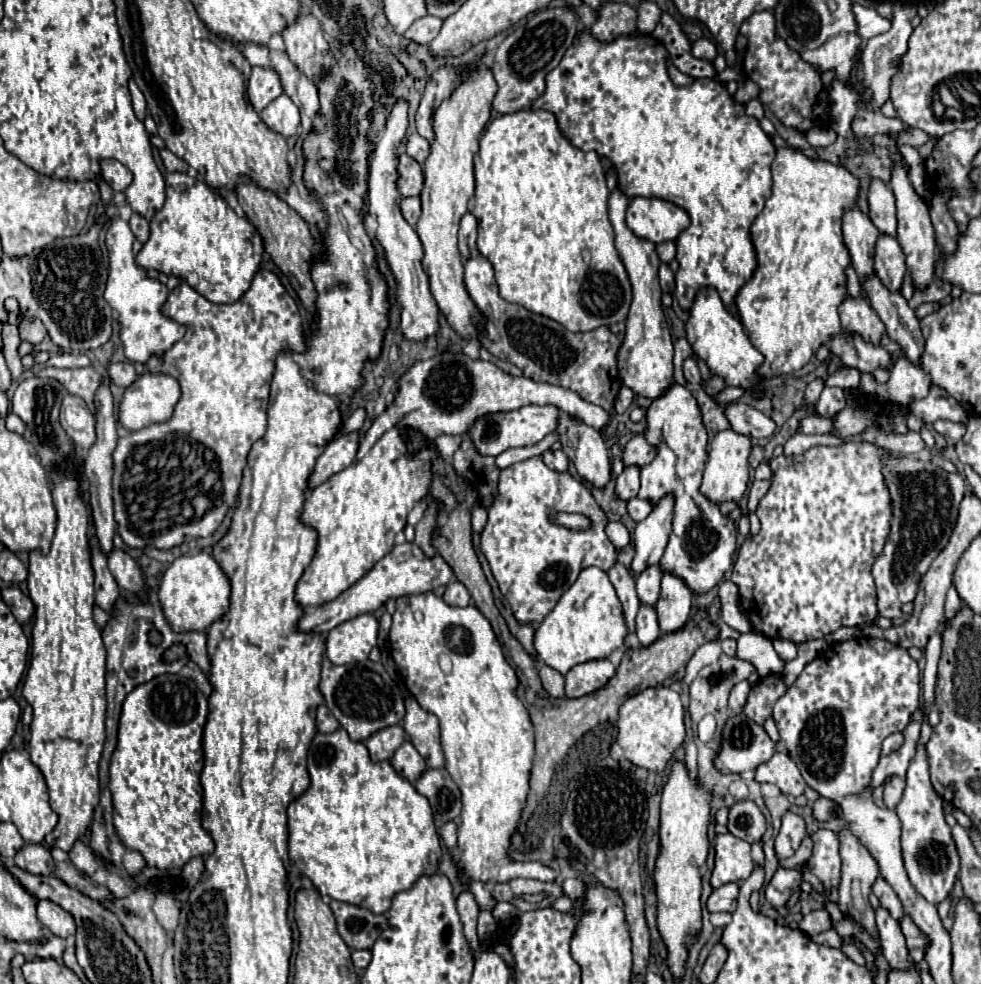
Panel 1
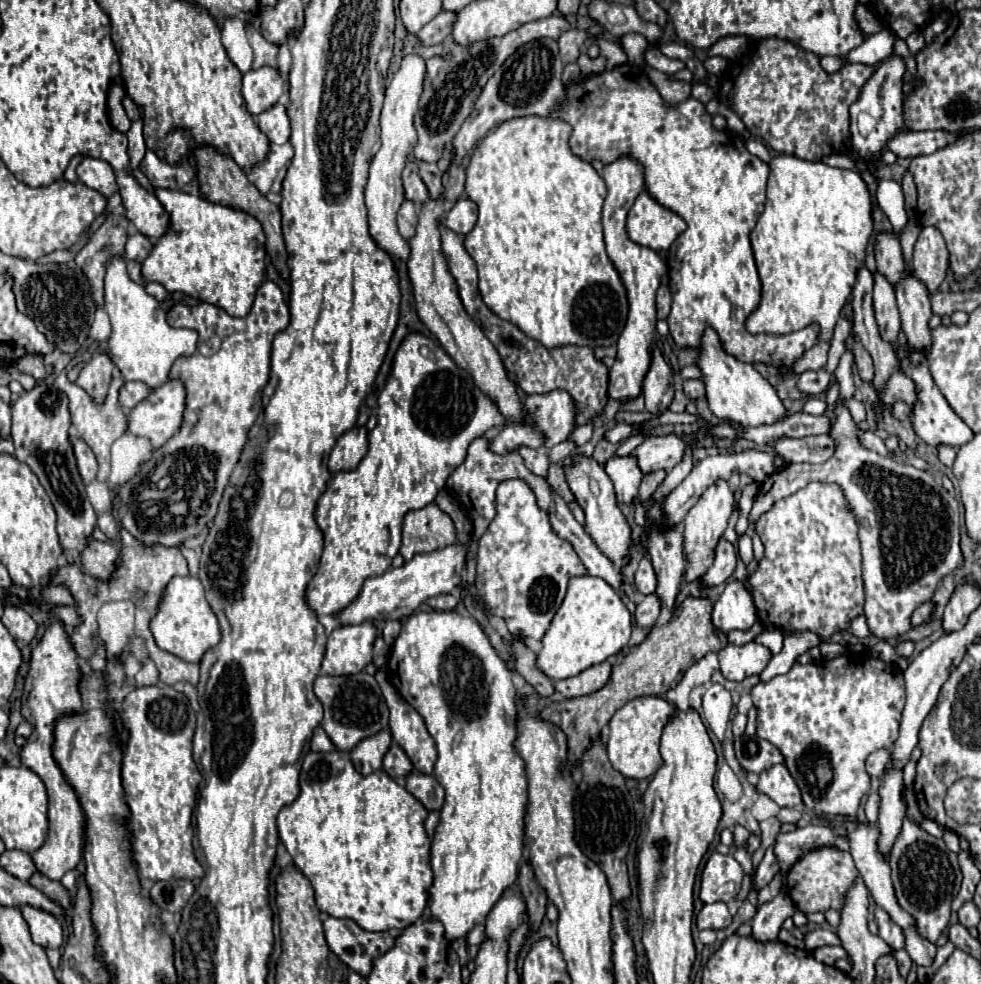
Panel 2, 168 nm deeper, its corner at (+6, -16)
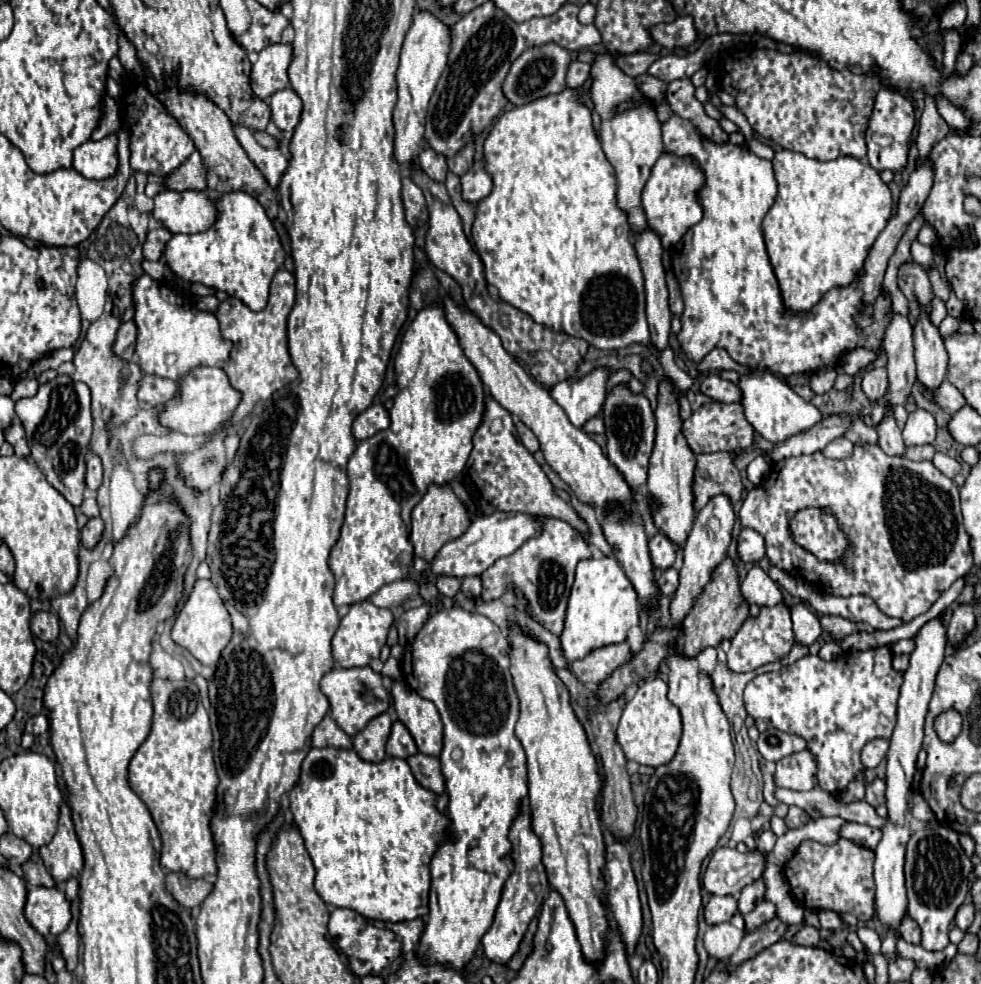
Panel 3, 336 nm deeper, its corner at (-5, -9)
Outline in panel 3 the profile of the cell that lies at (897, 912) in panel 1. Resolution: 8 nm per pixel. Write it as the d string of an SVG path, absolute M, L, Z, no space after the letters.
M906 917L898 929L900 937L912 945L918 945L920 943L920 927L916 925L916 921L912 921L910 917Z

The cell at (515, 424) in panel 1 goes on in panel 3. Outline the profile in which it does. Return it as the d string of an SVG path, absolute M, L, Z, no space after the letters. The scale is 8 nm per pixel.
M596 367L584 377L574 377L556 383L550 389L550 395L566 411L572 425L582 427L584 421L600 413L600 407L606 397L608 379L610 379L610 369Z

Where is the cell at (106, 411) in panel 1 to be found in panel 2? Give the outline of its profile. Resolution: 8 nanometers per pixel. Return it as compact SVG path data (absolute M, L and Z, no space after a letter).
M103 352L101 356L93 356L93 360L79 372L75 384L81 386L97 404L103 404L111 376L113 376L113 362Z

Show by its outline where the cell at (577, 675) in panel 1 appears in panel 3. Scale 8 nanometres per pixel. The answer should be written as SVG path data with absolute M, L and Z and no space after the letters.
M628 641L598 647L598 649L590 651L586 657L574 661L572 673L582 683L600 683L600 681L608 679L620 665L624 665L628 661L628 657L630 657Z

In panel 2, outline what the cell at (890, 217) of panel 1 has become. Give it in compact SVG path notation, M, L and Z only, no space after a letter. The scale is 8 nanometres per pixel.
M879 232L875 236L875 260L877 270L891 282L897 284L905 274L905 262L901 254L899 236L895 232Z

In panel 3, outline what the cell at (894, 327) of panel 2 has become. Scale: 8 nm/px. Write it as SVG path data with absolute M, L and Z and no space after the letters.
M892 315L886 329L882 347L886 349L886 369L888 369L888 389L880 403L904 405L910 397L912 385L916 383L914 365L914 345L912 345L912 325L904 315Z

